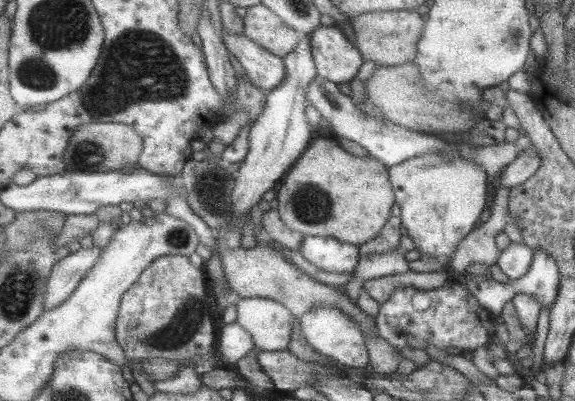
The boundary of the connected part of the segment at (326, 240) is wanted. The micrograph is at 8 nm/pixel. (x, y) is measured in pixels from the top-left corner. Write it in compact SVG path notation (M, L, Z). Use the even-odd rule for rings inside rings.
M306 236L298 251L307 262L325 272L352 272L357 264L358 247L332 237Z

